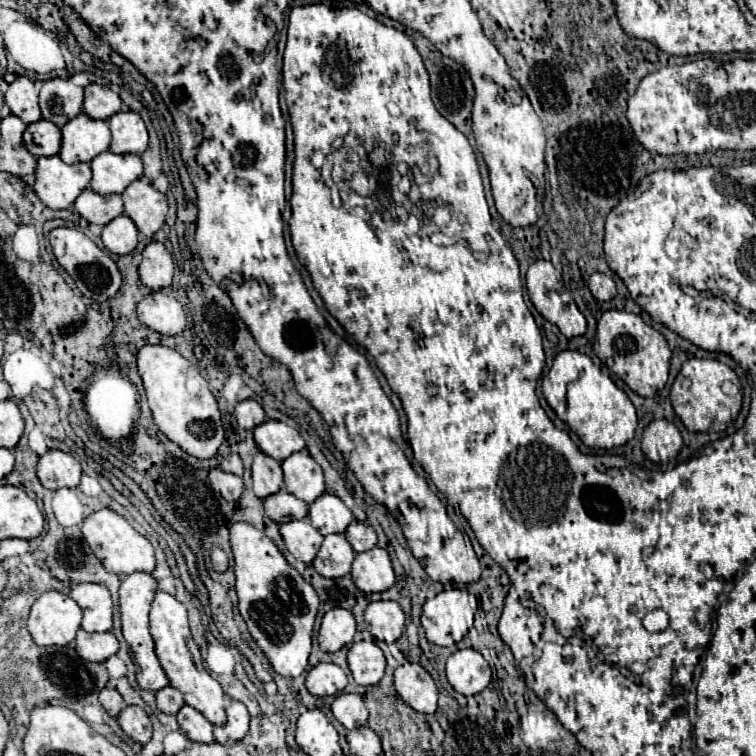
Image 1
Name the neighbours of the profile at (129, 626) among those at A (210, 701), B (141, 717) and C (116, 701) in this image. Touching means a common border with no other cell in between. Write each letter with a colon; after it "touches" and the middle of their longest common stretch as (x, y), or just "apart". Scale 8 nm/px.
A: touches (153, 640)
B: apart
C: apart

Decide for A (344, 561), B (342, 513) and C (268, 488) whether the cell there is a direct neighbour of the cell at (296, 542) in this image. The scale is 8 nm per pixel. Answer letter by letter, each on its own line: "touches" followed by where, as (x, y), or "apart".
A: touches (318, 551)
B: touches (315, 527)
C: apart

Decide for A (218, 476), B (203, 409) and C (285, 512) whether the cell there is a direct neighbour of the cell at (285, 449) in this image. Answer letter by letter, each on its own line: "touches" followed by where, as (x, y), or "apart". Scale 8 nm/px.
A: apart
B: apart
C: apart

